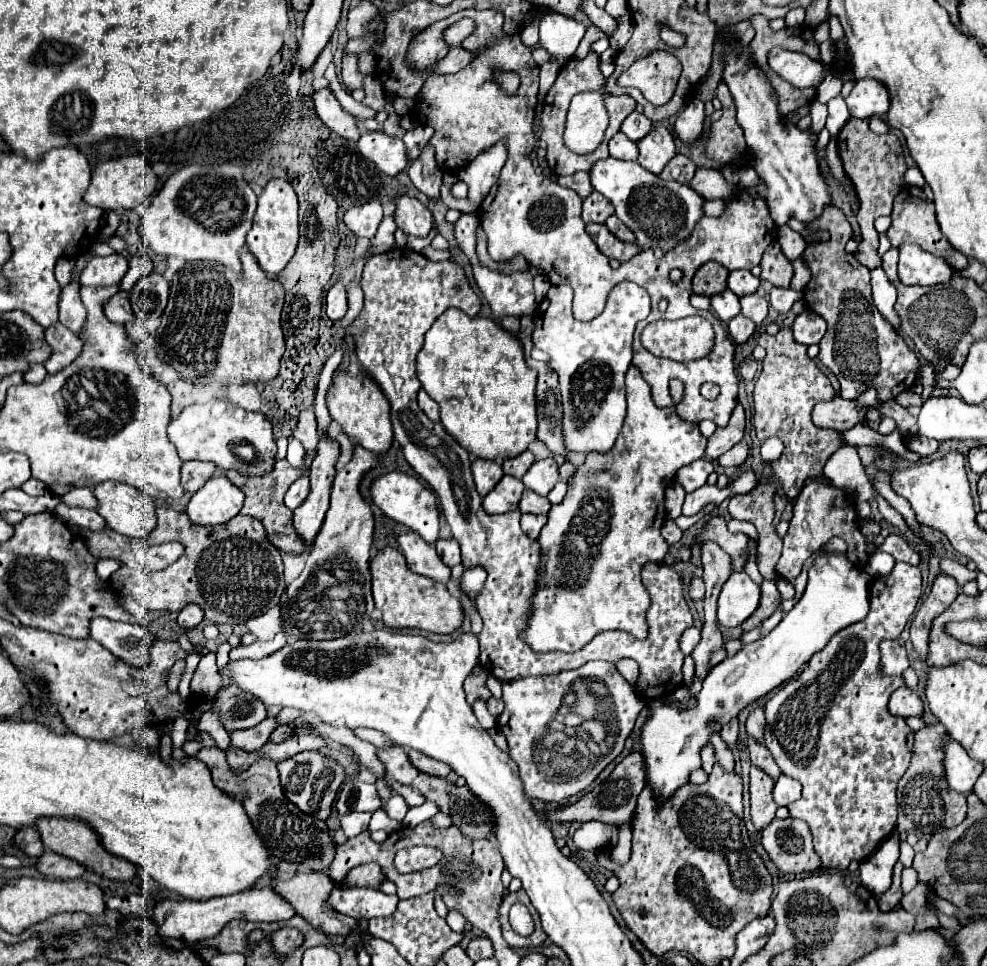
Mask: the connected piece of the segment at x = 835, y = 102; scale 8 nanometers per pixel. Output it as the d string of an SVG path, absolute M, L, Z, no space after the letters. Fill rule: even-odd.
M838 94L836 98L832 98L828 102L828 122L826 122L826 128L830 130L832 136L836 136L842 130L842 126L846 124L848 118L850 118L850 114L848 114L846 102L844 102L842 94Z

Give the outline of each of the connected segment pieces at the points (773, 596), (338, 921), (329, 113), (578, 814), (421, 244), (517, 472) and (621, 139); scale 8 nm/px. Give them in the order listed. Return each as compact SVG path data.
M764 580L760 606L758 606L758 610L752 614L752 618L742 624L742 628L744 628L744 630L752 630L752 628L760 626L766 618L770 618L770 616L780 608L780 602L782 602L782 598L780 598L780 592L778 592L776 584L774 584L772 580Z
M298 872L292 880L288 880L288 882L276 882L276 886L274 886L274 890L282 898L286 898L296 908L296 912L302 918L306 918L316 930L322 930L328 936L334 936L334 934L348 936L350 930L356 928L356 920L350 918L350 916L338 914L338 912L330 910L330 906L326 906L328 904L326 900L330 896L330 888L334 888L334 882L324 872Z
M322 88L314 92L314 104L316 104L316 112L320 116L320 120L334 130L336 134L340 134L346 140L358 140L360 138L360 130L356 124L356 118L352 114L348 114L340 102L336 100L334 92L330 88Z
M640 750L630 752L610 774L610 778L606 782L602 782L596 790L592 790L586 798L582 798L576 804L570 804L566 808L558 808L558 810L548 810L548 816L558 820L558 822L586 822L586 820L602 820L608 824L620 824L632 818L634 814L634 806L636 806L636 796L638 796L644 786L646 786L648 778L646 778L646 766L644 766L644 756Z
M434 221L434 227L427 238L409 238L407 247L416 252L420 252L422 249L431 244L433 238L436 234L438 234L438 232L438 225Z
M524 450L524 454L518 454L514 458L508 458L504 460L502 468L504 468L504 474L510 474L514 478L522 478L526 474L526 470L532 466L534 462L534 456L530 450Z
M618 132L614 134L614 138L610 140L610 156L618 158L618 160L636 160L638 158L638 146L636 142L628 140L626 134Z

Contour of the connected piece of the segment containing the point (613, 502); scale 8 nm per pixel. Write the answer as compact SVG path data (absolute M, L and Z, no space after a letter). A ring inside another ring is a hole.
M630 366L626 374L626 398L628 398L628 414L618 434L616 446L608 450L606 454L586 456L584 464L578 466L574 476L568 478L566 498L560 504L550 508L548 524L540 532L540 538L538 538L542 546L542 564L540 564L540 576L538 576L540 584L538 584L538 592L534 594L536 598L532 598L532 616L530 616L528 630L522 634L522 638L528 642L528 646L534 652L550 652L550 650L578 652L580 646L586 646L586 642L590 642L594 636L606 630L624 630L636 636L638 640L646 640L646 634L648 634L646 610L650 608L650 596L648 596L648 590L642 588L640 570L646 562L664 560L668 552L668 544L664 542L660 534L660 526L666 520L664 490L674 480L678 468L698 458L704 458L706 438L700 436L698 424L678 418L678 414L674 414L674 410L670 408L654 406L650 398L650 386L644 382L644 378L634 366ZM592 492L608 492L606 516L600 516L598 512L582 510L582 506L588 502L588 496ZM568 534L582 534L590 546L588 572L584 576L574 576L572 584L568 584L566 562L562 558L566 552Z

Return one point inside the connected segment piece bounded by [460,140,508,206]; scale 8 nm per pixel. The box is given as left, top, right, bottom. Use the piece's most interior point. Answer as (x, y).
(479, 175)

